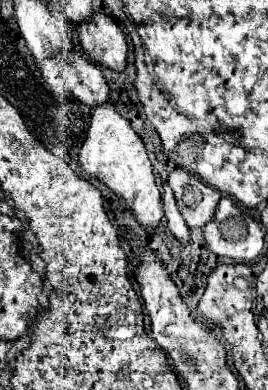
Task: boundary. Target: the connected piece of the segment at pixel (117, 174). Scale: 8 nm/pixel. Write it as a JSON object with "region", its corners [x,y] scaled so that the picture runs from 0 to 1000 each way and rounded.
{"region":[[[410,256],[403,267],[373,267],[373,277],[351,277],[336,297],[343,313],[328,354],[299,385],[299,426],[328,451],[366,451],[373,467],[388,467],[410,487],[440,492],[440,503],[470,513],[470,528],[493,533],[493,549],[545,590],[575,590],[582,574],[597,574],[612,544],[604,544],[604,503],[597,487],[582,482],[567,421],[537,364],[500,338],[485,313],[440,292],[425,262]]]}

